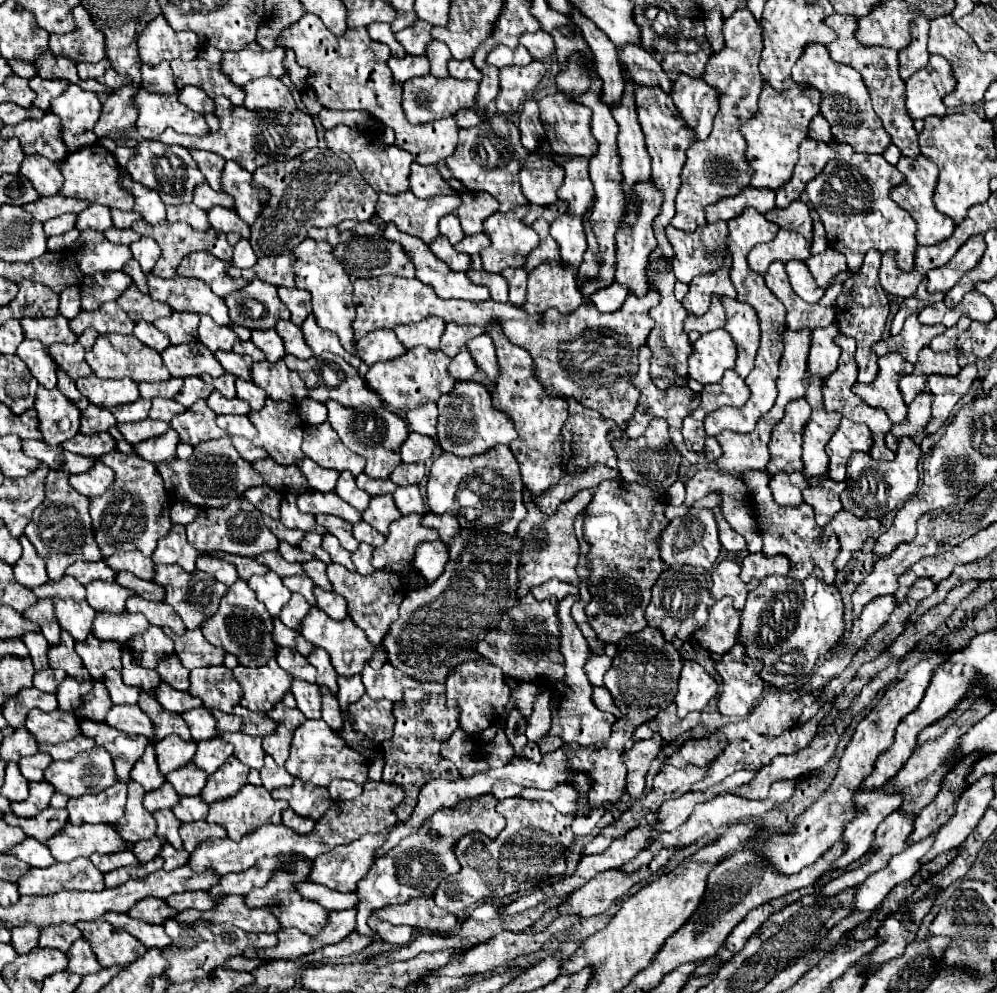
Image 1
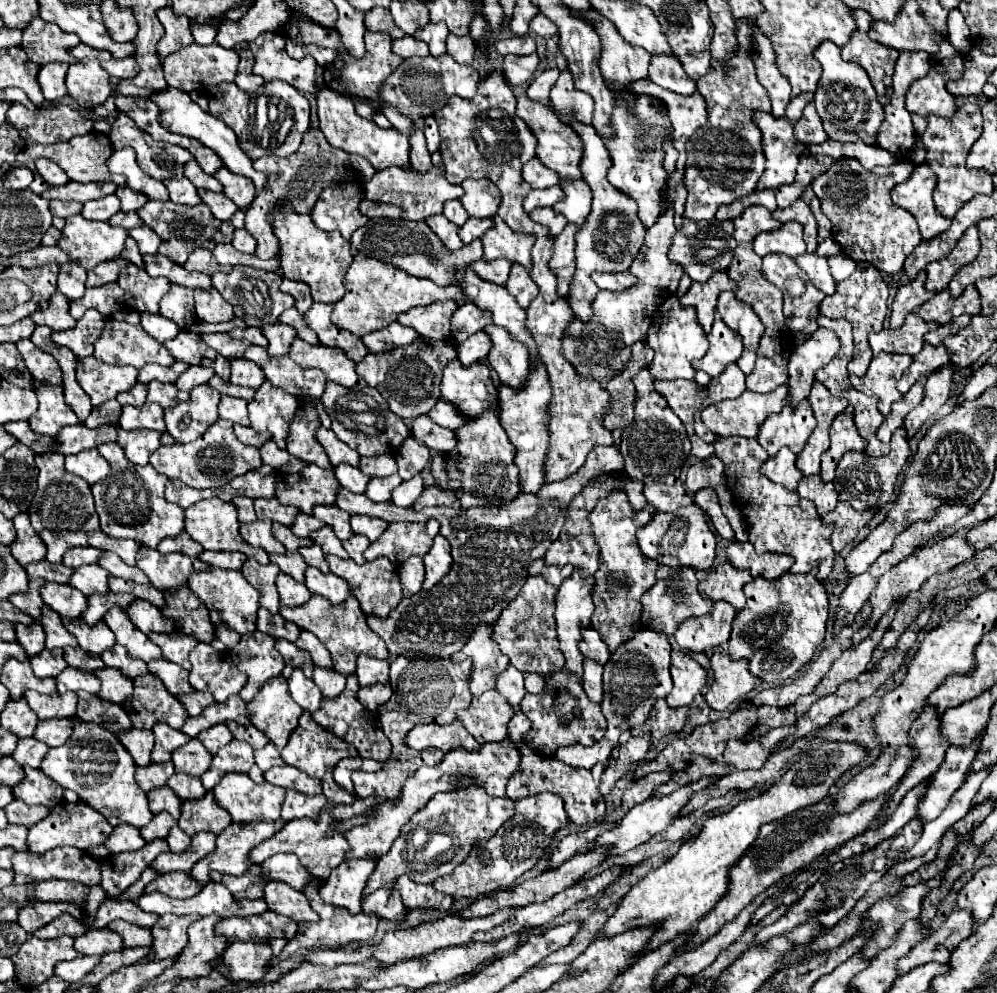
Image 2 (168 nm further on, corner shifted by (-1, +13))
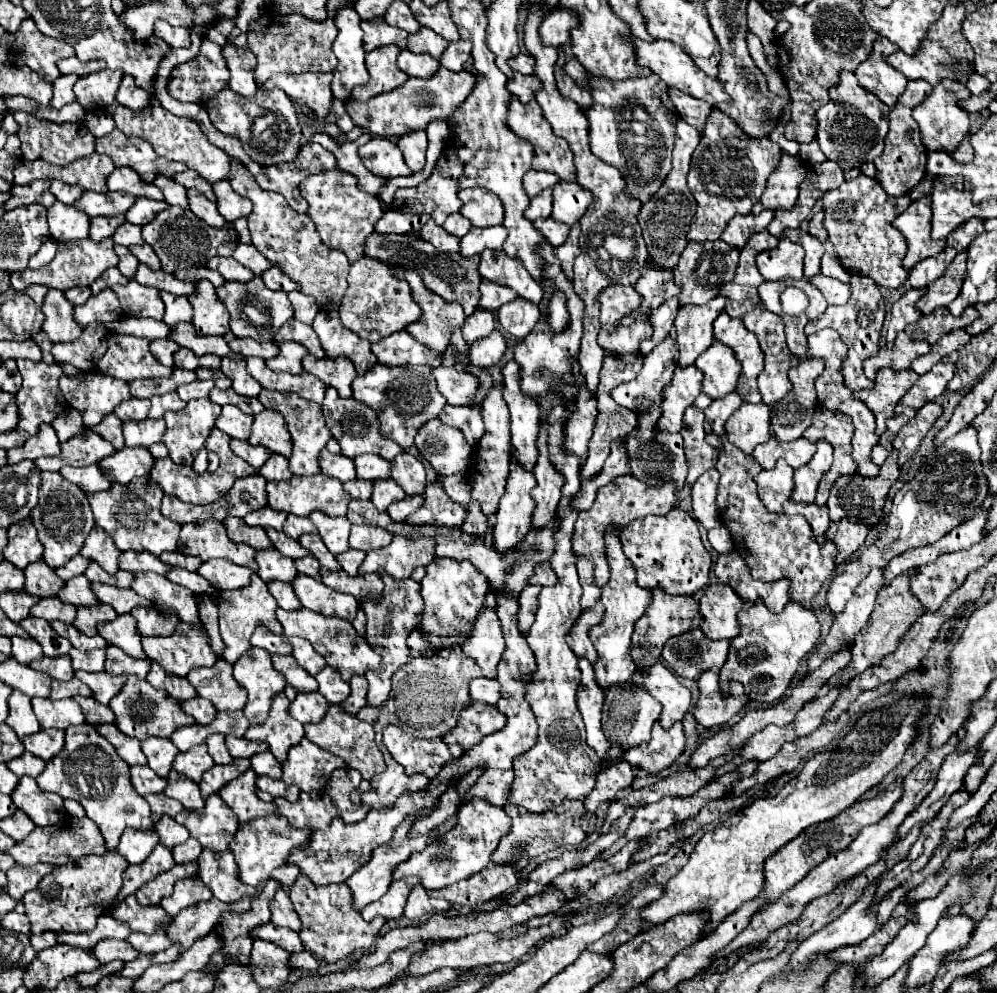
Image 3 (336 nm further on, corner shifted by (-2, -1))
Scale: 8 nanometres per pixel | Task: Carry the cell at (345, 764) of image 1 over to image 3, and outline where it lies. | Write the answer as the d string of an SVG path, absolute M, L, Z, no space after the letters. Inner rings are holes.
M303 742L299 746L293 746L287 754L287 760L283 764L283 782L297 786L301 792L311 790L323 790L327 786L327 780L335 768L341 768L343 762L335 758L333 754L327 754L325 750L319 750L313 742Z

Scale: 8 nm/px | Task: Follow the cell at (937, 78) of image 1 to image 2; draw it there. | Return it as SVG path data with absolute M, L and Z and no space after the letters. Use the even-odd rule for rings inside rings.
M946 40L940 44L940 50L930 56L930 70L926 76L914 80L906 94L908 112L928 116L936 114L942 118L954 116L954 96L946 90L948 80L958 80L964 72L962 56Z

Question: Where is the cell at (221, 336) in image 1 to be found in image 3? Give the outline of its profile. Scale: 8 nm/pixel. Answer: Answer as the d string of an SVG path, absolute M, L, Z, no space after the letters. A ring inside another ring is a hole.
M207 280L195 282L195 292L189 296L193 306L193 324L199 334L223 336L229 332L229 312L225 304L217 298L215 288Z

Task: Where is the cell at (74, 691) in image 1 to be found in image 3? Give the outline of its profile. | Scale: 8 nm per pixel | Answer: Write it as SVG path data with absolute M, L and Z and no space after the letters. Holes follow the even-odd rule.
M99 648L99 650L89 650L89 652L81 652L81 650L71 650L71 660L73 660L73 670L85 670L85 672L101 672L103 670L103 662L105 662L105 650L107 648Z

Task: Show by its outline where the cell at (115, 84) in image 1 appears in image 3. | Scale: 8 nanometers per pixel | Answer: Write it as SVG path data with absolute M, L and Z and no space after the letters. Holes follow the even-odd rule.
M123 76L123 82L117 90L117 102L125 108L131 108L131 110L143 110L149 102L149 94L145 90L139 90L133 82L131 76Z

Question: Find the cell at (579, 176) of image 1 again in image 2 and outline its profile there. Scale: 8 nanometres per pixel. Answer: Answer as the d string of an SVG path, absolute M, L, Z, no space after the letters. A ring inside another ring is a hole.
M518 96L516 112L530 126L530 130L534 132L534 136L538 138L536 156L542 160L542 164L548 166L548 168L552 168L554 172L558 172L558 176L562 180L582 178L582 172L580 172L582 140L580 140L580 136L570 126L566 126L562 120L558 120L558 116L554 116L554 112L548 106L540 104L540 102L534 102L534 100L526 98L526 96Z

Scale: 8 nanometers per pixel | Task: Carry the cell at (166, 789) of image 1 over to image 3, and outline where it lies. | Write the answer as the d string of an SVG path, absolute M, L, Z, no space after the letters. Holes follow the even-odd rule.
M131 766L131 784L143 796L143 794L163 792L167 786L167 780L159 778L149 766Z

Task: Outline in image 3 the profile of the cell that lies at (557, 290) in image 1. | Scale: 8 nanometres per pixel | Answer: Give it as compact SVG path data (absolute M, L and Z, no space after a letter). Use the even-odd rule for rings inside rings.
M573 224L565 244L555 248L555 256L561 260L561 268L563 268L563 272L569 280L573 278L573 260L579 254L579 244L577 242L579 242L579 224Z

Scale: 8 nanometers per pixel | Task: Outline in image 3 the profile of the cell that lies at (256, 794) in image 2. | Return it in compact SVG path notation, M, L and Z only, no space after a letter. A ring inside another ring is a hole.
M247 770L239 778L223 786L223 790L219 790L219 796L225 800L225 804L239 816L239 824L275 812L273 802L263 802L257 798L255 778L257 778L255 770Z

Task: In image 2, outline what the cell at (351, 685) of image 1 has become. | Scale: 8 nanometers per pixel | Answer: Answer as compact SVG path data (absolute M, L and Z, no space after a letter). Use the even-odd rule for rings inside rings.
M348 674L346 676L346 688L344 692L336 698L336 700L324 700L322 702L322 708L318 712L314 712L314 720L324 726L326 730L330 730L334 736L354 744L358 748L358 754L362 758L372 758L372 760L378 760L378 762L386 762L390 758L390 752L392 752L392 746L390 746L390 740L384 736L380 724L378 724L378 716L370 714L356 698L356 692L358 692L358 678L356 674Z

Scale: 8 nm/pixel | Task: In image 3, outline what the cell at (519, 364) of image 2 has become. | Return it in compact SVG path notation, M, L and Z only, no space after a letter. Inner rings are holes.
M511 360L503 368L505 376L505 402L511 412L511 448L513 458L525 470L533 470L537 464L537 436L539 436L539 408L537 404L523 396L519 388L519 366Z

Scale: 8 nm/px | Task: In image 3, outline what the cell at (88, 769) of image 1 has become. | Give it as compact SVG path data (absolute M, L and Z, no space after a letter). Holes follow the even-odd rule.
M91 724L69 726L65 730L63 750L47 762L45 770L37 778L37 784L43 792L55 792L63 798L81 802L87 818L99 826L109 852L117 848L125 828L151 830L153 826L147 800L141 794L135 794L135 788L131 786L129 764L115 754L113 746Z

